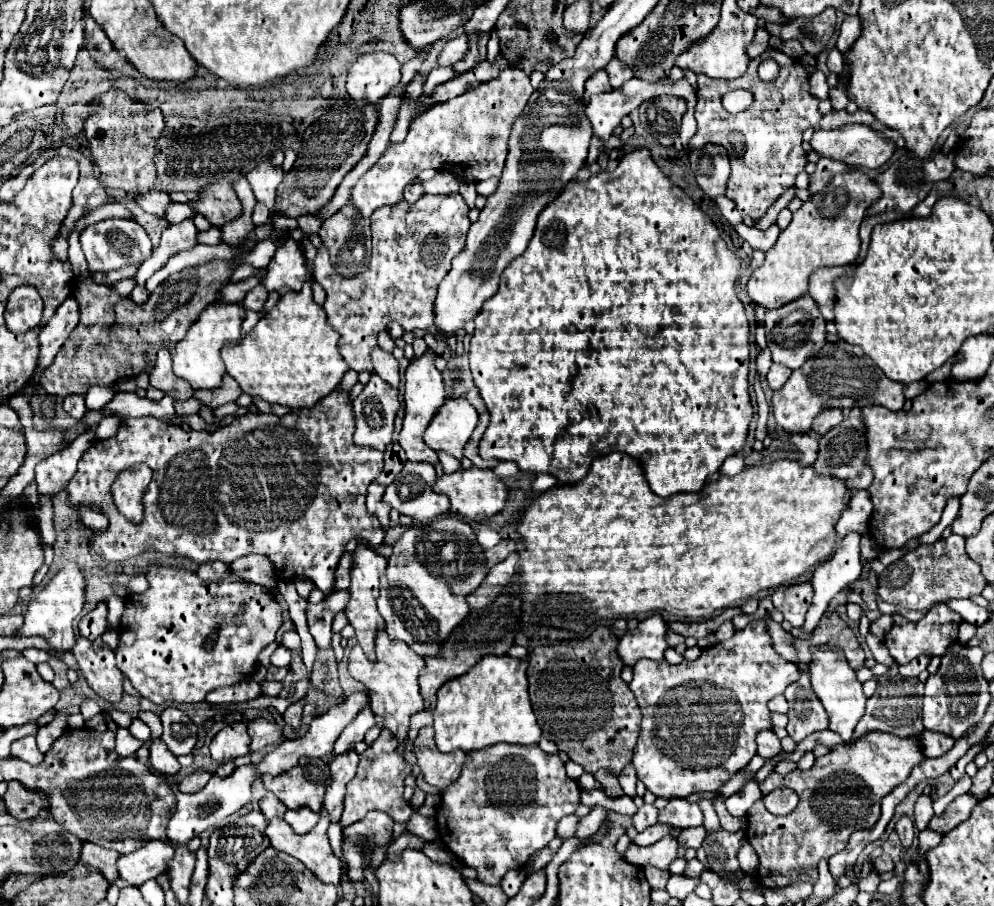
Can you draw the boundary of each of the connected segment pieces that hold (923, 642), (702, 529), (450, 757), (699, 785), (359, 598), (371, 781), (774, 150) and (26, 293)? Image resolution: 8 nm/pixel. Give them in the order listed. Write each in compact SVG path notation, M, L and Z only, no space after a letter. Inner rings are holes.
M936 604L924 618L918 622L910 622L900 614L894 614L894 626L886 634L886 646L890 650L890 656L896 660L896 664L908 664L914 660L918 654L928 652L928 654L944 654L946 648L956 642L958 638L958 626L962 618L960 614L952 612L946 604Z
M610 452L604 456L598 456L592 460L588 474L570 486L554 486L540 494L522 514L518 522L518 534L524 542L522 558L520 558L520 576L512 576L504 588L506 594L522 594L522 620L526 624L538 624L538 626L552 626L552 628L564 628L576 634L582 634L588 630L588 626L594 624L594 620L612 620L618 616L630 618L638 614L648 614L648 612L670 612L676 616L692 618L696 622L708 620L714 610L722 610L728 606L736 606L742 600L752 598L760 590L770 590L776 586L782 586L794 578L798 578L806 570L814 570L820 562L828 560L828 556L834 552L836 546L836 530L834 524L840 518L840 514L848 508L848 490L840 480L830 478L830 476L820 476L814 472L812 466L802 468L796 460L776 460L770 464L762 466L752 466L744 468L736 476L720 476L716 482L706 484L698 494L696 492L678 492L670 498L660 498L656 496L646 480L644 480L644 470L636 460L630 456L624 456L622 452Z
M424 726L420 730L418 738L414 740L414 752L418 758L418 766L422 768L424 780L430 786L444 790L458 780L464 764L464 752L456 750L450 754L442 754L434 744L432 726Z
M760 618L756 622L750 622L744 630L736 630L736 634L726 640L726 642L718 642L706 650L702 650L700 658L694 660L694 662L688 662L684 660L682 664L678 666L672 666L668 664L666 660L660 660L660 662L654 662L654 660L638 660L638 664L634 666L634 680L630 682L630 690L634 692L634 696L670 696L666 704L644 704L642 706L642 730L640 730L640 738L636 742L636 748L634 748L634 758L632 758L632 764L636 768L636 774L638 774L638 780L652 792L656 794L658 798L686 798L690 794L702 794L702 792L718 792L722 788L724 782L728 782L738 770L742 770L750 760L752 756L756 754L756 732L762 732L762 730L772 730L772 714L768 710L768 702L778 696L778 694L784 694L784 690L794 684L796 680L800 678L800 672L796 670L796 664L794 662L788 662L784 660L772 646L772 638L768 634L768 626L766 626L766 618Z
M358 542L358 548L352 554L352 572L350 572L350 602L344 608L344 614L348 618L348 622L354 626L356 630L356 640L358 644L364 648L366 656L372 656L372 644L376 638L376 632L384 628L384 620L380 616L380 612L376 610L376 600L380 594L380 576L384 574L386 568L386 558L376 554L374 548L366 546L366 542Z
M382 732L380 738L366 752L360 754L358 774L348 784L340 826L350 826L354 822L360 822L370 810L382 810L390 814L394 822L408 822L414 810L408 806L402 794L404 794L404 778L410 774L412 766L404 762L404 756L398 754L396 748L398 748L398 740L394 738L394 734Z
M768 48L758 58L750 60L744 76L734 82L698 78L698 104L696 104L696 122L698 132L690 140L692 148L702 148L704 144L720 144L728 152L732 174L726 186L726 198L734 200L742 216L760 220L766 210L794 186L796 174L806 166L806 152L802 150L802 132L820 122L818 100L808 92L808 74L798 60L784 56L782 52ZM766 58L772 58L780 66L778 78L764 82L758 78L758 64ZM732 88L750 88L754 102L740 114L728 114L722 108L722 96Z
M18 286L6 304L6 328L12 332L28 332L40 324L42 298L32 286Z

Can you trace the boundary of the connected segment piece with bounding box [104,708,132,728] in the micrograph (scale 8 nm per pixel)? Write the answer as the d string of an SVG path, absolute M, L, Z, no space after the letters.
M106 708L104 710L120 728L130 728L130 722L132 722L132 718L126 714L126 712L120 712L120 710L114 710L114 708Z

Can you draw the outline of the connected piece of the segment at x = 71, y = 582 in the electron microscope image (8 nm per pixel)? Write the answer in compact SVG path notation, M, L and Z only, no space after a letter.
M74 562L66 564L38 594L34 594L24 614L24 626L20 628L18 636L44 636L58 654L70 652L72 644L76 642L72 624L74 624L74 618L84 608L84 602L86 602L84 594L86 594L84 572Z

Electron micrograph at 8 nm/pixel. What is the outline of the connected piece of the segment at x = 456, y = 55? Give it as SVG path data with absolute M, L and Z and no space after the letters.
M460 34L446 42L446 46L442 48L442 52L438 56L438 66L456 64L456 60L464 58L464 52L468 52L468 38L466 38L466 34Z

